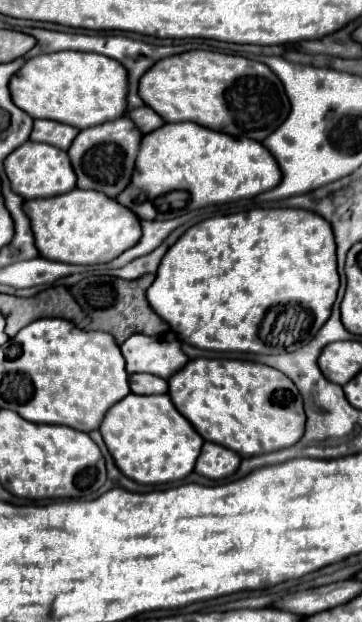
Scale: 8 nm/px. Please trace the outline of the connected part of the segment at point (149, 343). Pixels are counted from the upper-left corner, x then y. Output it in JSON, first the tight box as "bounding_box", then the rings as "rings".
{"bounding_box":[122,332,188,380],"rings":[[[174,332],[160,336],[132,334],[122,344],[122,354],[126,358],[126,372],[148,372],[168,380],[176,370],[184,368],[188,356],[182,352],[180,340]]]}

